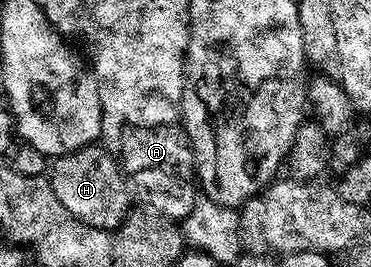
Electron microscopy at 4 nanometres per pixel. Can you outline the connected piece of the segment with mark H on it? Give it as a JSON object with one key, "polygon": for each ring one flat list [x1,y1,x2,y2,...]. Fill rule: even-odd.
{"polygon":[[94,144,56,155,47,170,51,188,55,188,55,197,63,203,63,208,71,212,87,228,116,231,117,225,129,214,131,187,116,157,109,154,104,145]]}

